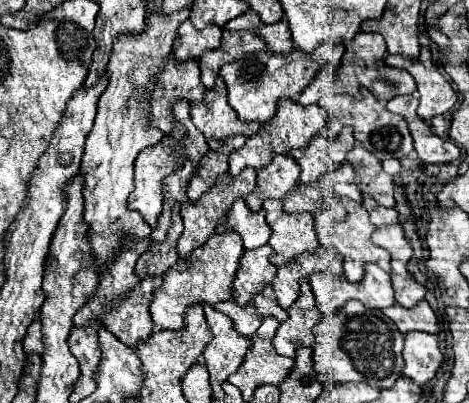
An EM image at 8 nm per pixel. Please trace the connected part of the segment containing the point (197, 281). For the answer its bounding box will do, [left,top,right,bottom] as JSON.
[150,231,244,329]

